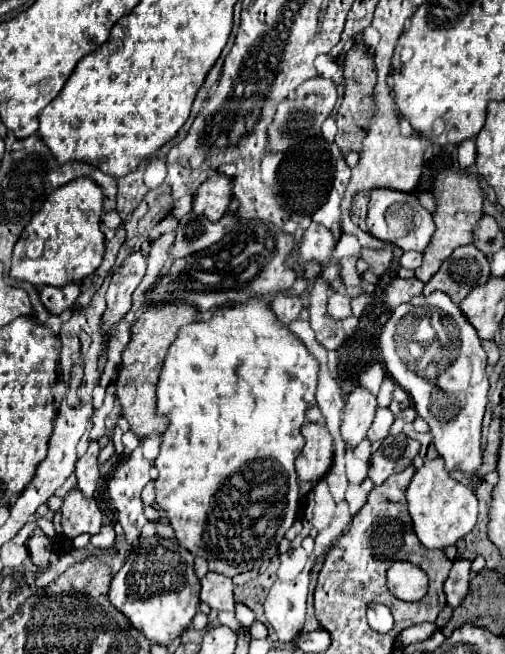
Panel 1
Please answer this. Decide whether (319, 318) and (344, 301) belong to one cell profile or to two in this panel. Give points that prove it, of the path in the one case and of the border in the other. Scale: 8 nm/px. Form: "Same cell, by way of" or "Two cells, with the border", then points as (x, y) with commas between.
Two cells, with the border (331, 291), (331, 294), (328, 298), (327, 309), (332, 318), (335, 318), (337, 321), (341, 322)

